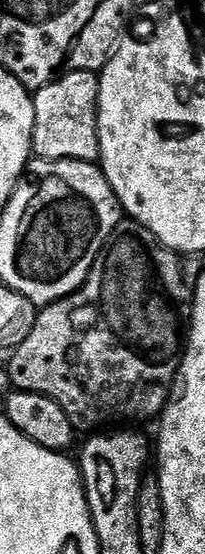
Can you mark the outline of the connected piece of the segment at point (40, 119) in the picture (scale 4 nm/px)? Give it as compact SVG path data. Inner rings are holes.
M70 70L67 74L59 73L58 79L46 80L37 91L33 91L34 100L34 136L32 139L32 150L37 157L55 158L65 157L75 143L80 150L97 151L98 148L98 80L99 75L90 70Z

